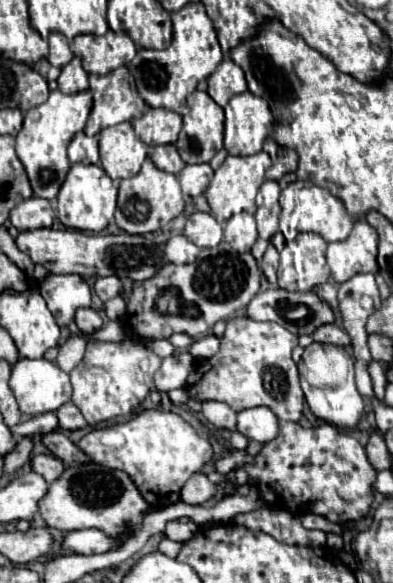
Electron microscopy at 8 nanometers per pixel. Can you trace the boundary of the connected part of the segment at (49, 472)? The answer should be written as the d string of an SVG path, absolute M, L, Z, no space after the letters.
M36 455L32 459L32 469L40 473L48 483L54 483L64 473L64 463L54 455Z

